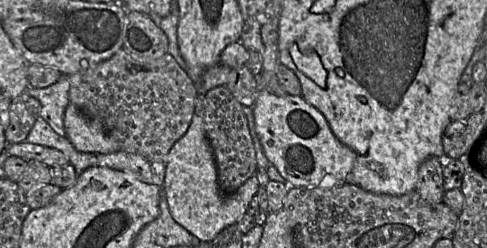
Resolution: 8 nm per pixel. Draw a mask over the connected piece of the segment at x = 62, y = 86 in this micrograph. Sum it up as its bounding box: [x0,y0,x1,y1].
[24,76,69,136]

